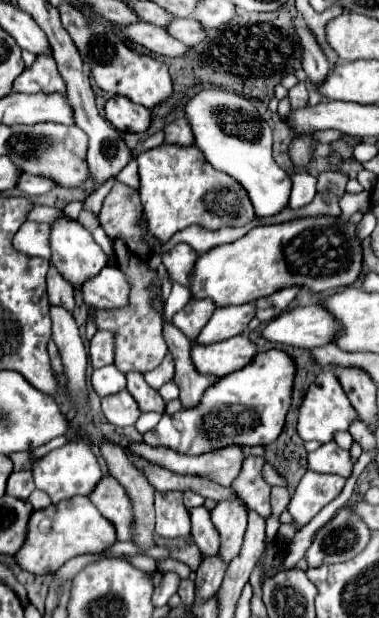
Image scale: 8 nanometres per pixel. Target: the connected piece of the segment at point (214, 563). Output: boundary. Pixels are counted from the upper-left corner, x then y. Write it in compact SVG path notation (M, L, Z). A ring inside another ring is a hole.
M211 556L205 562L201 562L197 570L197 578L195 578L195 600L197 602L209 600L211 596L215 596L215 592L221 586L225 570L227 566L217 556Z

